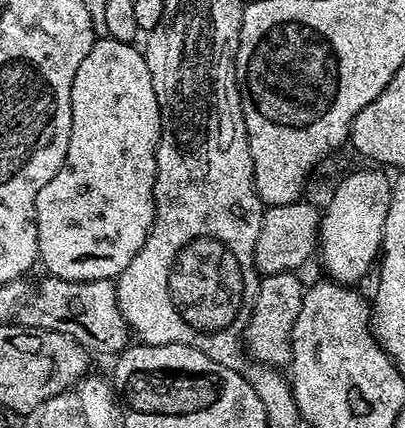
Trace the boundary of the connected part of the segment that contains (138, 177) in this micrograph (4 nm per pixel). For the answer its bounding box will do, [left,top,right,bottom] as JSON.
[36,36,162,281]

